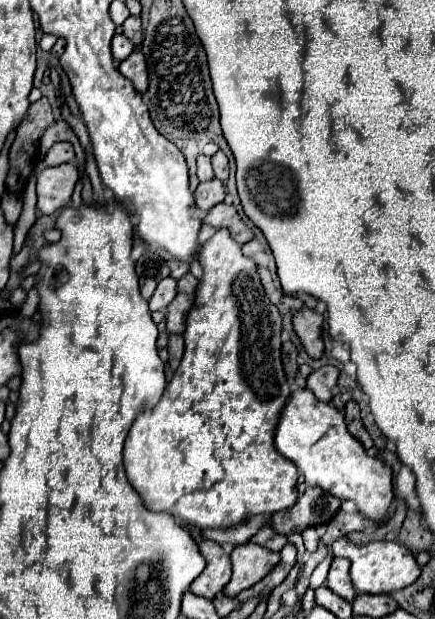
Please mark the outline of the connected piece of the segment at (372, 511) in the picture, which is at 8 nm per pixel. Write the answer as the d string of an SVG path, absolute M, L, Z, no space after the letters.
M299 388L299 390L291 392L287 404L283 406L283 410L279 414L279 422L277 422L277 430L275 430L275 448L281 456L285 456L287 460L297 464L299 472L305 476L307 486L319 486L339 500L353 498L357 502L359 512L363 512L367 518L379 520L379 522L385 520L387 508L393 502L393 472L379 458L367 456L361 442L357 442L357 438L353 438L347 432L343 414L331 402L329 404L319 402L309 388Z

